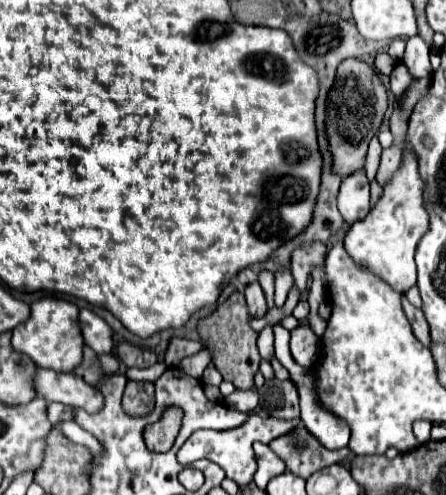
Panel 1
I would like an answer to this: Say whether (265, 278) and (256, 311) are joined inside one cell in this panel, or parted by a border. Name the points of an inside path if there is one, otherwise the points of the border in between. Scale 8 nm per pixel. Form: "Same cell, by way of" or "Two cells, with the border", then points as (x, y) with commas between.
Two cells, with the border (258, 280), (258, 282), (261, 284), (261, 287), (263, 288), (263, 291), (265, 292), (268, 310)

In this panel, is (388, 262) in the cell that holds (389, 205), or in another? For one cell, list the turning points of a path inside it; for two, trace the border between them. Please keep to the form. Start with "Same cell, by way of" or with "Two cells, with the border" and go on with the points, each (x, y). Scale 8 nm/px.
Same cell, by way of (391, 221)

